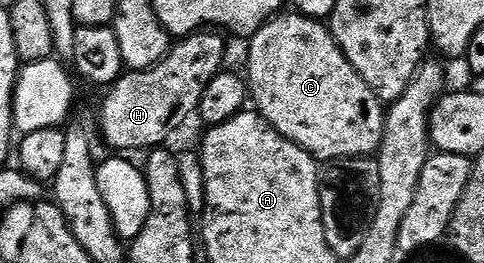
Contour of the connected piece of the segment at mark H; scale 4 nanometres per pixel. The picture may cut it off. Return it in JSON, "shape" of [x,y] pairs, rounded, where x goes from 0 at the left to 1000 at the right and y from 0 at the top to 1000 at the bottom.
{"shape":[[[409,118],[376,141],[351,183],[345,213],[308,262],[252,274],[233,312],[217,388],[209,399],[209,506],[217,536],[233,567],[300,567],[314,574],[339,555],[341,536],[382,456],[405,433],[411,392],[419,376],[419,346],[428,346],[428,316],[459,274],[465,232],[465,156],[448,118]]]}

